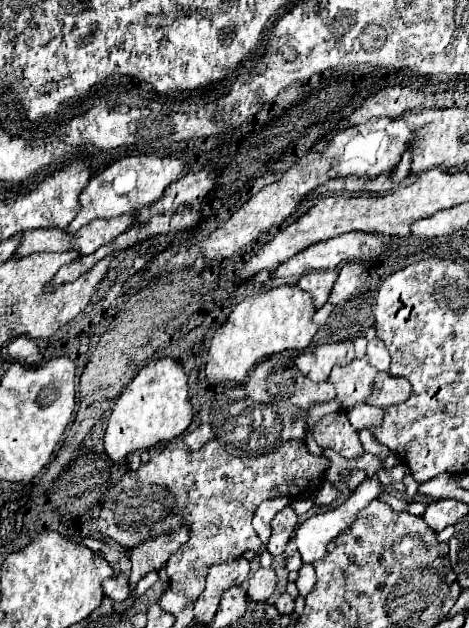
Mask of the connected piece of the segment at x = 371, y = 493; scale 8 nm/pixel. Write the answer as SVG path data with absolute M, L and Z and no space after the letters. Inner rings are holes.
M372 475L372 477L368 477L366 481L362 481L362 483L358 485L358 489L354 489L354 491L350 493L350 497L348 497L340 507L328 509L328 511L324 511L324 513L318 513L318 515L312 515L310 519L306 519L306 521L298 527L298 531L296 531L296 545L298 545L298 551L300 551L300 555L302 555L302 561L304 561L304 563L314 563L314 561L322 559L322 557L326 555L326 545L328 545L338 533L342 533L342 529L348 527L348 525L358 517L358 513L364 511L364 509L370 505L370 501L380 499L384 493L386 493L386 491L384 491L382 483L378 481L378 475Z

